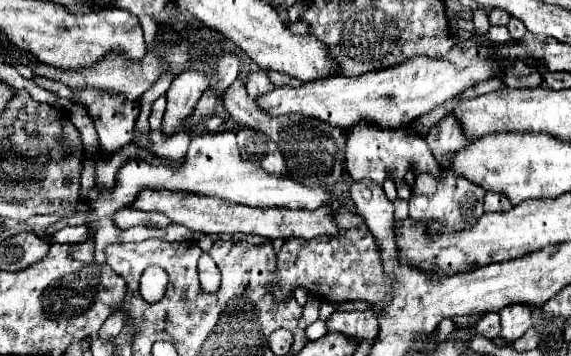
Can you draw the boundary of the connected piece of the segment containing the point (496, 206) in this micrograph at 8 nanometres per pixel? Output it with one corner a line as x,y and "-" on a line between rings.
487,192
483,208
485,208
485,212
505,212
505,210
511,210
513,204
509,202
509,198
505,198
505,194

